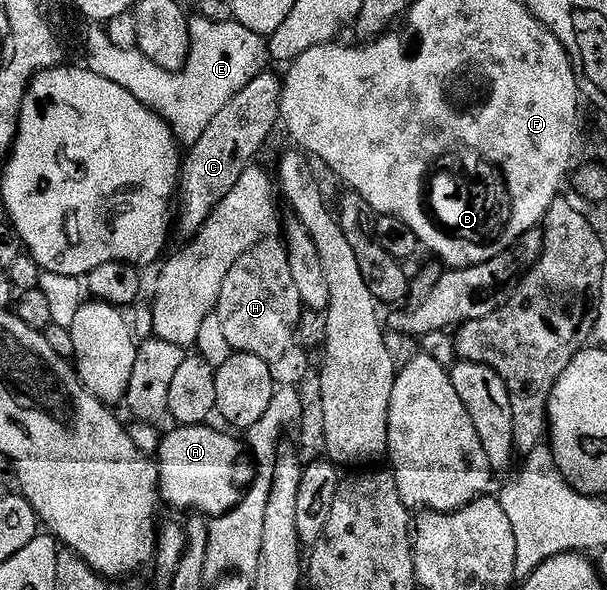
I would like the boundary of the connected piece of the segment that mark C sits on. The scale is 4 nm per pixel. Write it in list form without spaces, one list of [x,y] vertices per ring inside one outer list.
[[[273,70],[261,72],[259,76],[252,78],[252,82],[248,82],[248,86],[244,86],[244,90],[235,94],[232,102],[228,102],[228,106],[224,106],[224,110],[220,110],[220,114],[216,114],[216,118],[212,118],[212,122],[208,122],[208,130],[204,130],[204,134],[200,134],[197,142],[189,145],[182,162],[180,207],[176,212],[177,231],[179,228],[186,238],[197,236],[206,219],[212,214],[212,210],[216,210],[216,206],[224,198],[224,194],[228,194],[228,190],[232,190],[232,186],[236,186],[240,174],[244,174],[244,170],[257,161],[254,159],[257,158],[258,151],[265,146],[266,139],[273,134],[274,127],[279,127],[282,115],[282,82],[283,77],[277,76]]]

